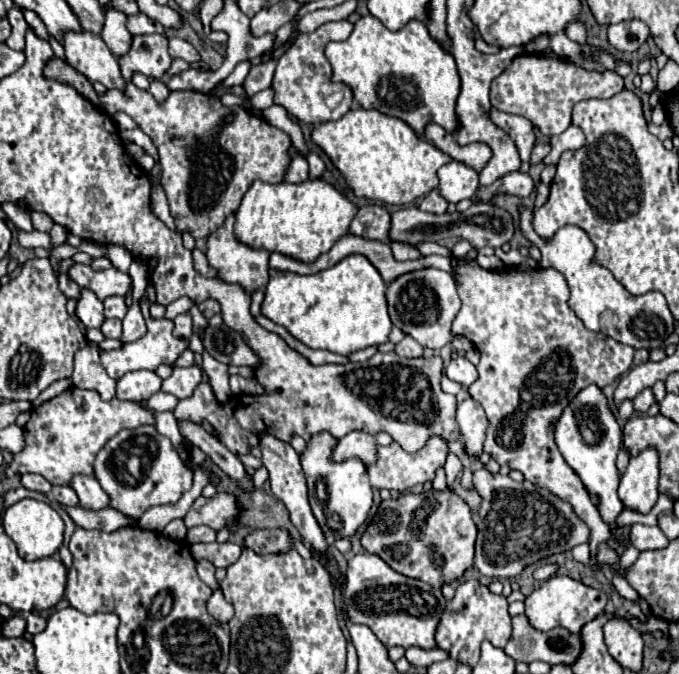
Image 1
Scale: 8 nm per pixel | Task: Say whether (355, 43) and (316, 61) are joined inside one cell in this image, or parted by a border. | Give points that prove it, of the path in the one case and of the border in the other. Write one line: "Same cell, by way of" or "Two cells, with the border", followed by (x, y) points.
Two cells, with the border (353, 24), (352, 33), (346, 40), (331, 41), (328, 45), (325, 45), (324, 52), (332, 67), (332, 75), (329, 79), (332, 82), (337, 82)

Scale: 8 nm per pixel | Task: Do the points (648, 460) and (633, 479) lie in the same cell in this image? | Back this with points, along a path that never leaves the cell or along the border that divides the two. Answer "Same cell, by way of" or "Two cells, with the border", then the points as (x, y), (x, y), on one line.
Same cell, by way of (641, 475)

